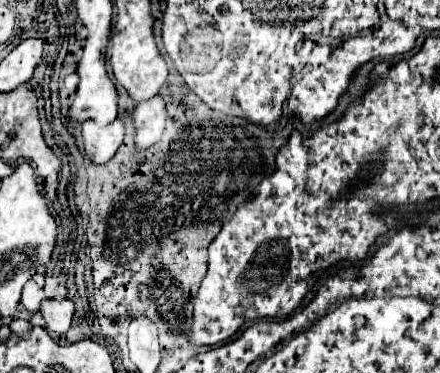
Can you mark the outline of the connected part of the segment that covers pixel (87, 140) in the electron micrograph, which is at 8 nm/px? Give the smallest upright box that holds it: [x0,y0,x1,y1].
[83,117,125,163]

